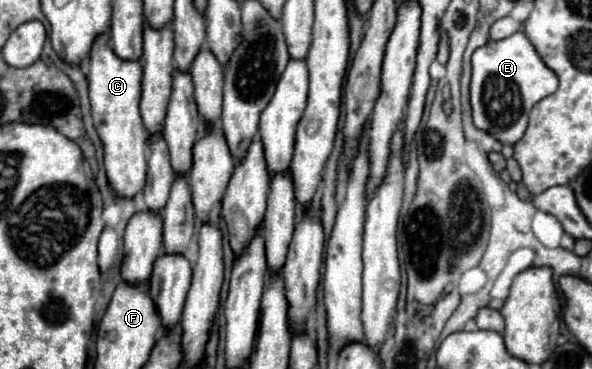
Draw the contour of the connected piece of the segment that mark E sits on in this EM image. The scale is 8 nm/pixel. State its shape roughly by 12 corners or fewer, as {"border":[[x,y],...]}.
{"border":[[522,32],[472,54],[474,124],[504,144],[558,76]]}

